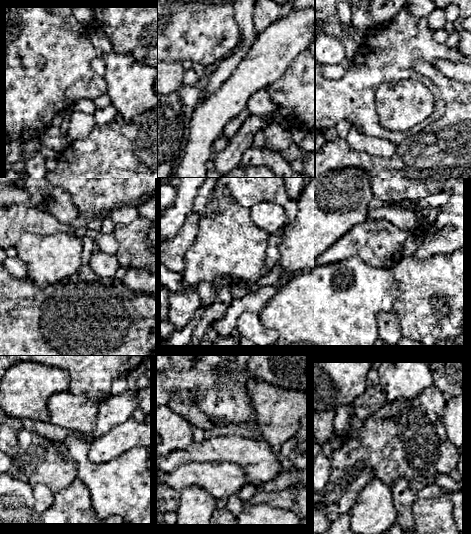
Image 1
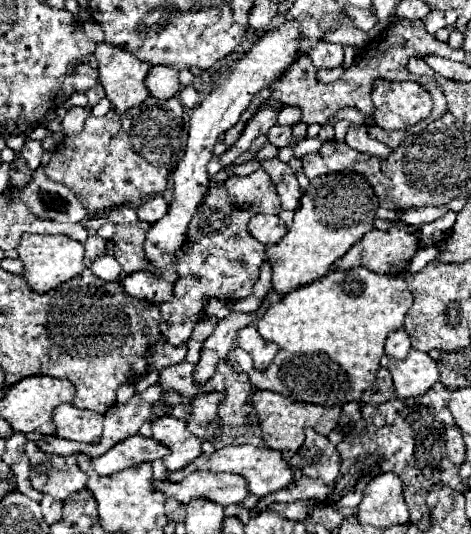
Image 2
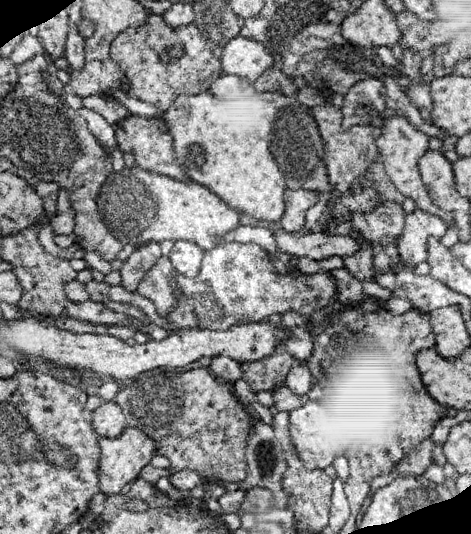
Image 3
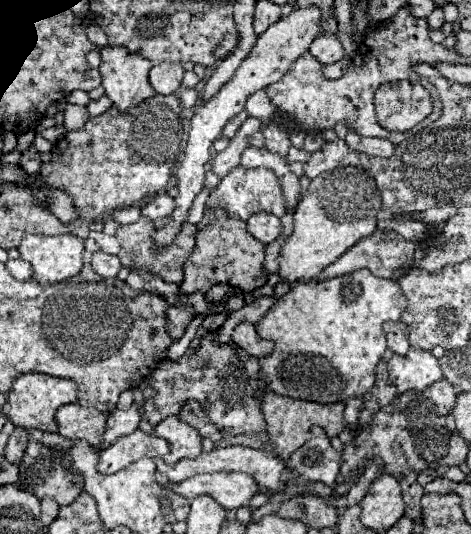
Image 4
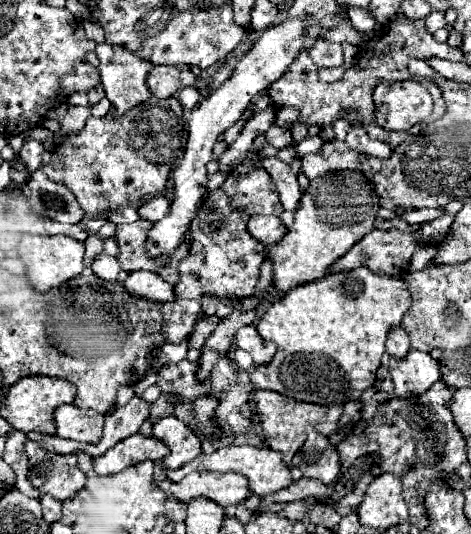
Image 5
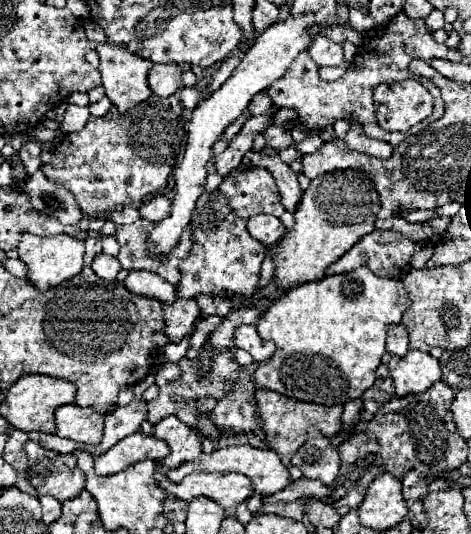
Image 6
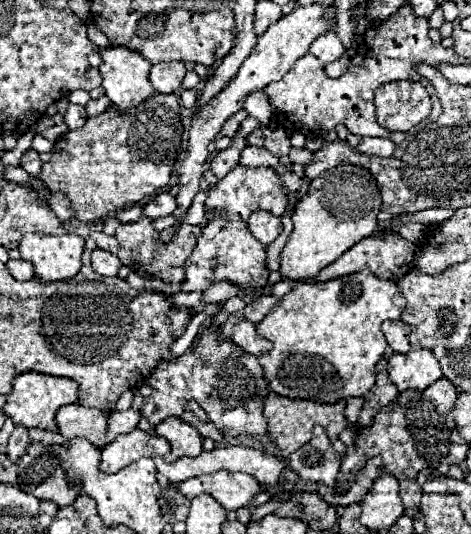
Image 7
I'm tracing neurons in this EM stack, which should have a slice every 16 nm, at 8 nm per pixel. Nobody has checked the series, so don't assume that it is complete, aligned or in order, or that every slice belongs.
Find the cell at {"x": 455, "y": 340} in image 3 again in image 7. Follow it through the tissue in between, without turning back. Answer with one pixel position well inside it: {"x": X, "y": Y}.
{"x": 73, "y": 421}

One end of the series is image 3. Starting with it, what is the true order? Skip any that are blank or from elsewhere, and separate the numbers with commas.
3, 2, 5, 6, 1, 4, 7

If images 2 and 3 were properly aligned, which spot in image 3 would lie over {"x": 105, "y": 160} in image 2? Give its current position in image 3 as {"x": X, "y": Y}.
{"x": 204, "y": 433}

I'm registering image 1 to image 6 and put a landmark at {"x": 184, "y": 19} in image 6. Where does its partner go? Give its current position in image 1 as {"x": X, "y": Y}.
{"x": 185, "y": 17}

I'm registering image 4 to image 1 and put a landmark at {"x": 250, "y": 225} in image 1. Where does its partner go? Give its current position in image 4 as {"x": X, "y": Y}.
{"x": 246, "y": 237}

